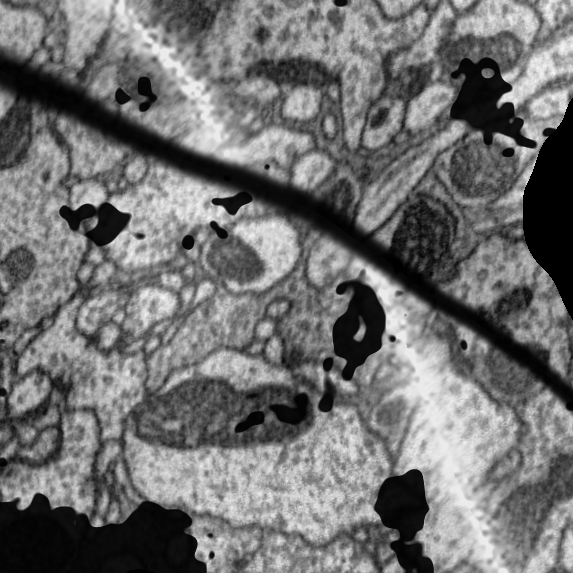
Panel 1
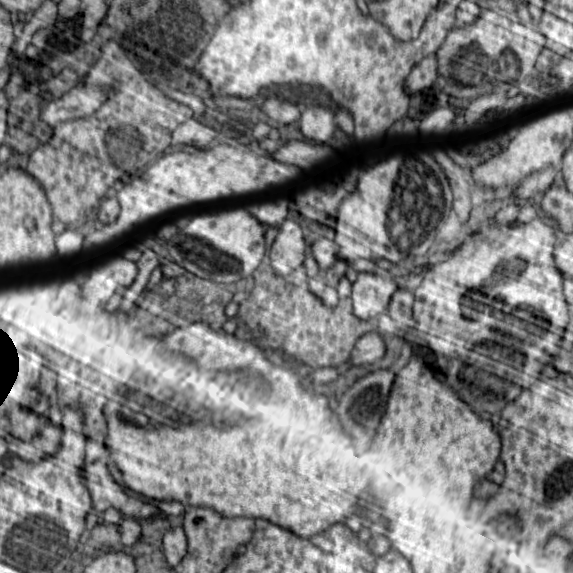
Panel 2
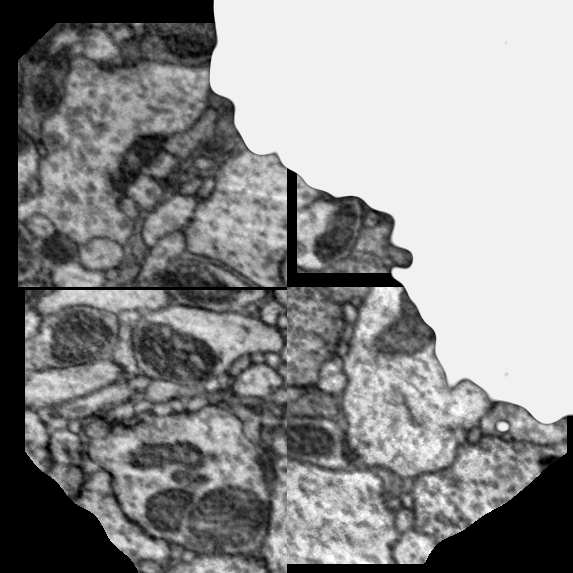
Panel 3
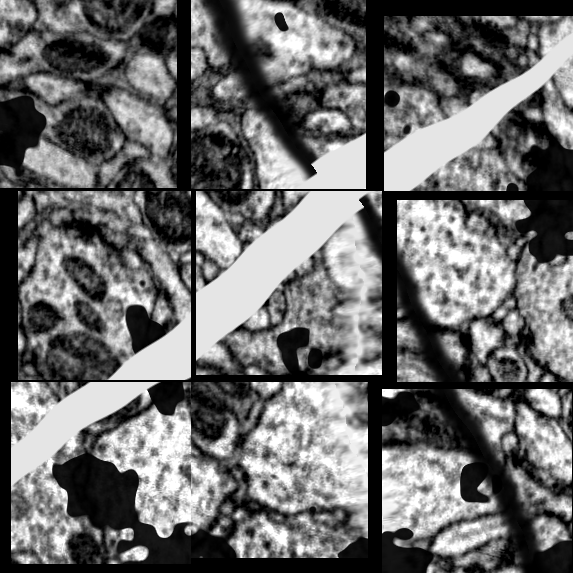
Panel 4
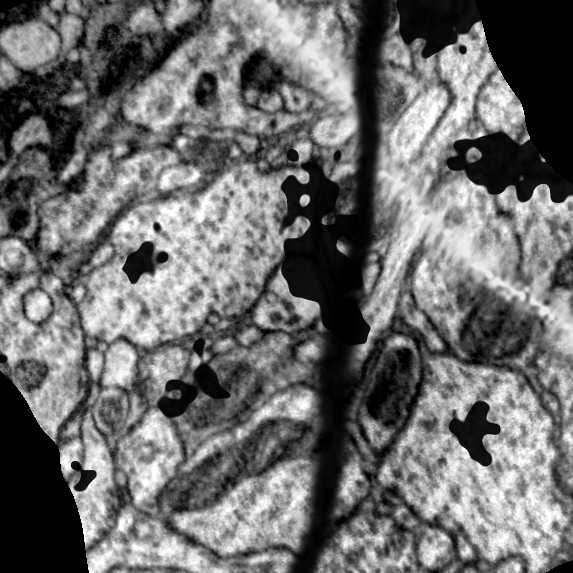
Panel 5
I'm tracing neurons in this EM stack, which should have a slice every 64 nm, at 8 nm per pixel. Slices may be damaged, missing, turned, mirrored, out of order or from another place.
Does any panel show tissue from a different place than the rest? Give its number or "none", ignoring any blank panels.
none

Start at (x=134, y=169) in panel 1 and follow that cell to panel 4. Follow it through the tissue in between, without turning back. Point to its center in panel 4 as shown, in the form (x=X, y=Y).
(x=476, y=223)

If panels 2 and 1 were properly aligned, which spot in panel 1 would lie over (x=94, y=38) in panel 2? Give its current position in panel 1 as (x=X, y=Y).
(x=84, y=76)

